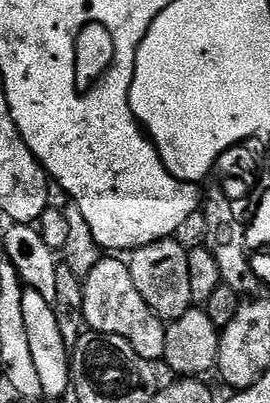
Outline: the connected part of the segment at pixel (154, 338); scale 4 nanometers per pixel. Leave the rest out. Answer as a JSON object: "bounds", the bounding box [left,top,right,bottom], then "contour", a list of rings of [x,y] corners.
{"bounds":[82,259,166,362],"contour":[[[100,259],[82,280],[82,290],[83,318],[89,331],[119,336],[130,343],[140,358],[151,362],[162,360],[166,324],[151,310],[148,302],[140,298],[140,290],[136,290],[136,282],[132,282],[130,266],[125,259]]]}

